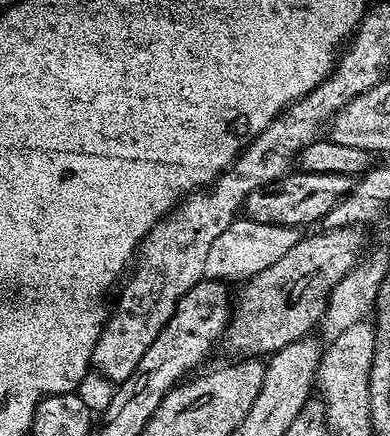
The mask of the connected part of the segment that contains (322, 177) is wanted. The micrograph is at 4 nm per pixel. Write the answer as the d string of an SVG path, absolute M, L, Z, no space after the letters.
M292 171L275 182L273 187L258 189L247 196L243 205L246 220L266 225L304 227L314 221L322 222L337 203L353 191L353 178L344 173L305 173Z

